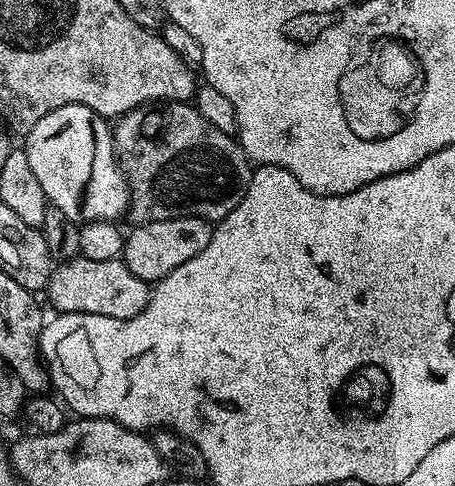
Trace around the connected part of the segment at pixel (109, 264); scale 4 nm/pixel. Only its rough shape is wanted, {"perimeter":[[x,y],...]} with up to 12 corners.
{"perimeter":[[118,258],[57,263],[58,314],[129,320],[151,283]]}

